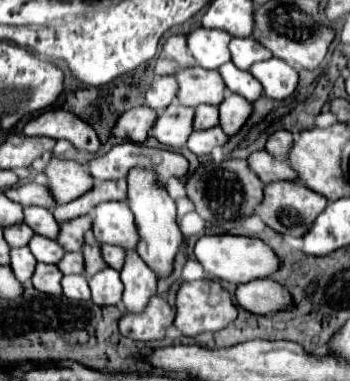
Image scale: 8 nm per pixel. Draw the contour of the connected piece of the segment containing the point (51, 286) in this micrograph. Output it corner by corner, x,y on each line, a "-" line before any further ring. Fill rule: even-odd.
38,263
36,273
32,277
32,285
46,295
56,295
58,297
58,295
62,295
62,285
60,285
62,277
64,275
60,273
60,269
56,265

